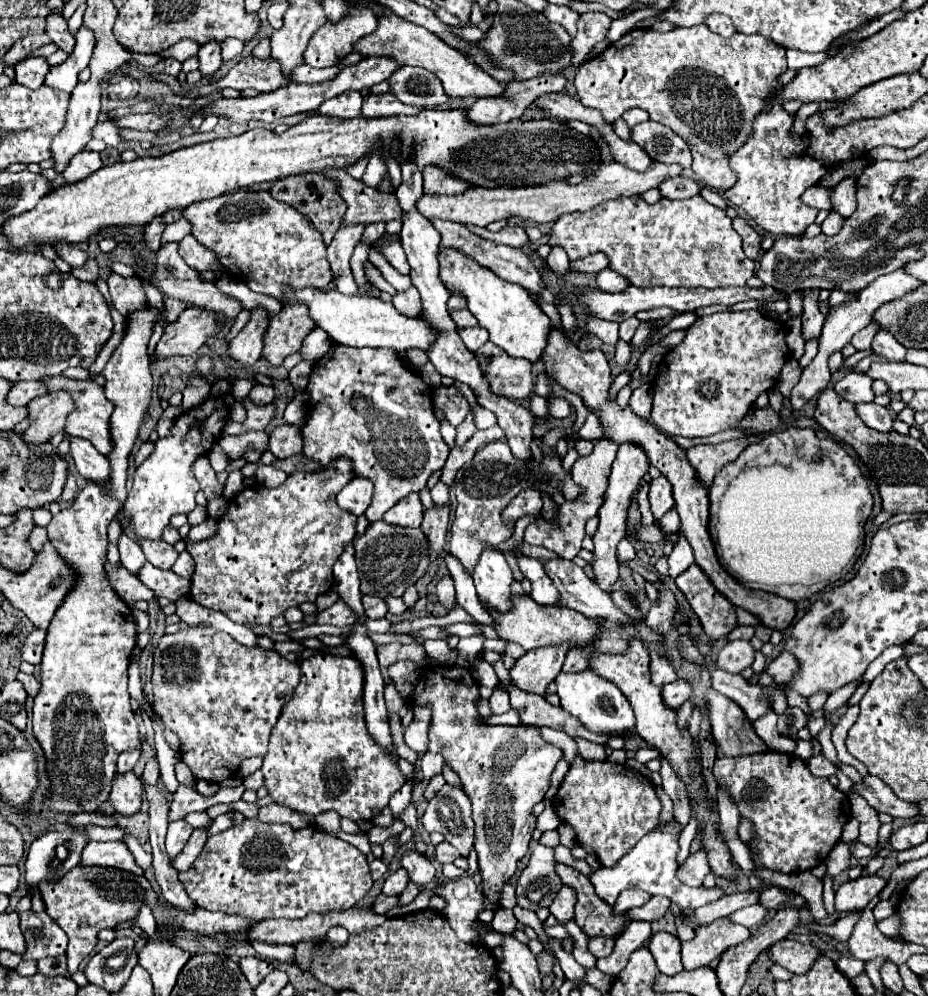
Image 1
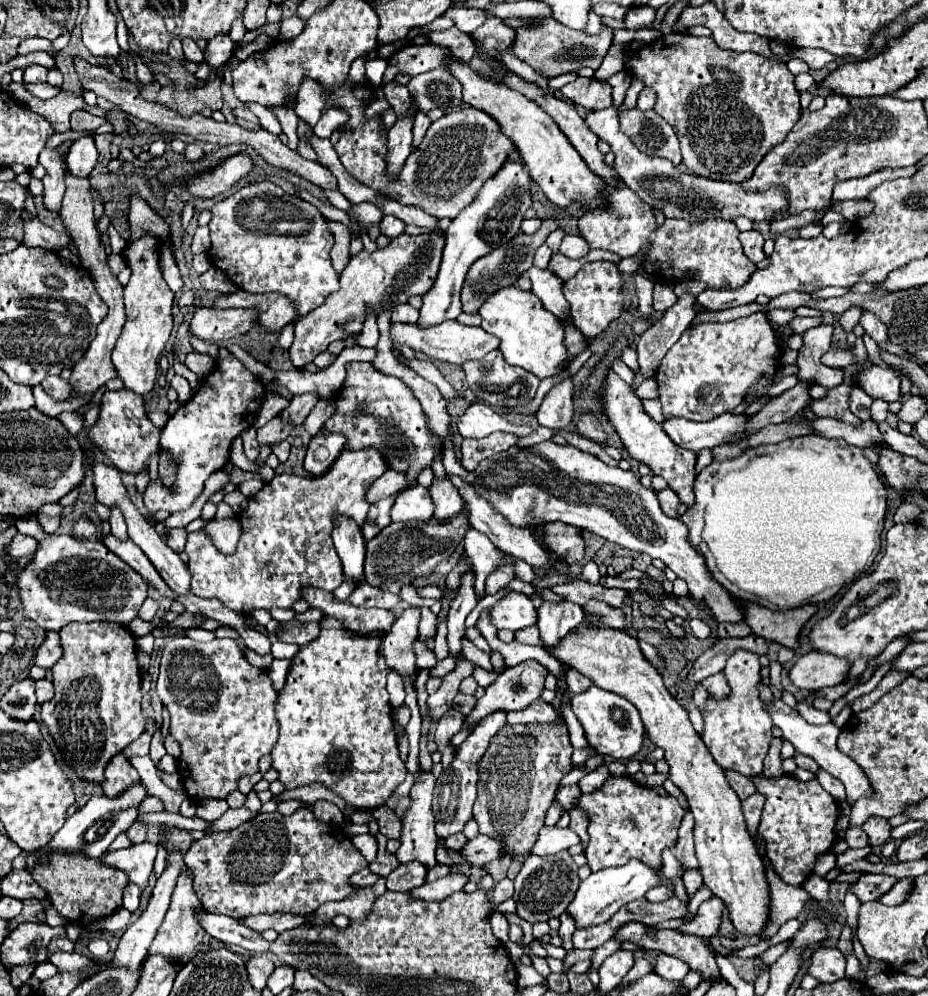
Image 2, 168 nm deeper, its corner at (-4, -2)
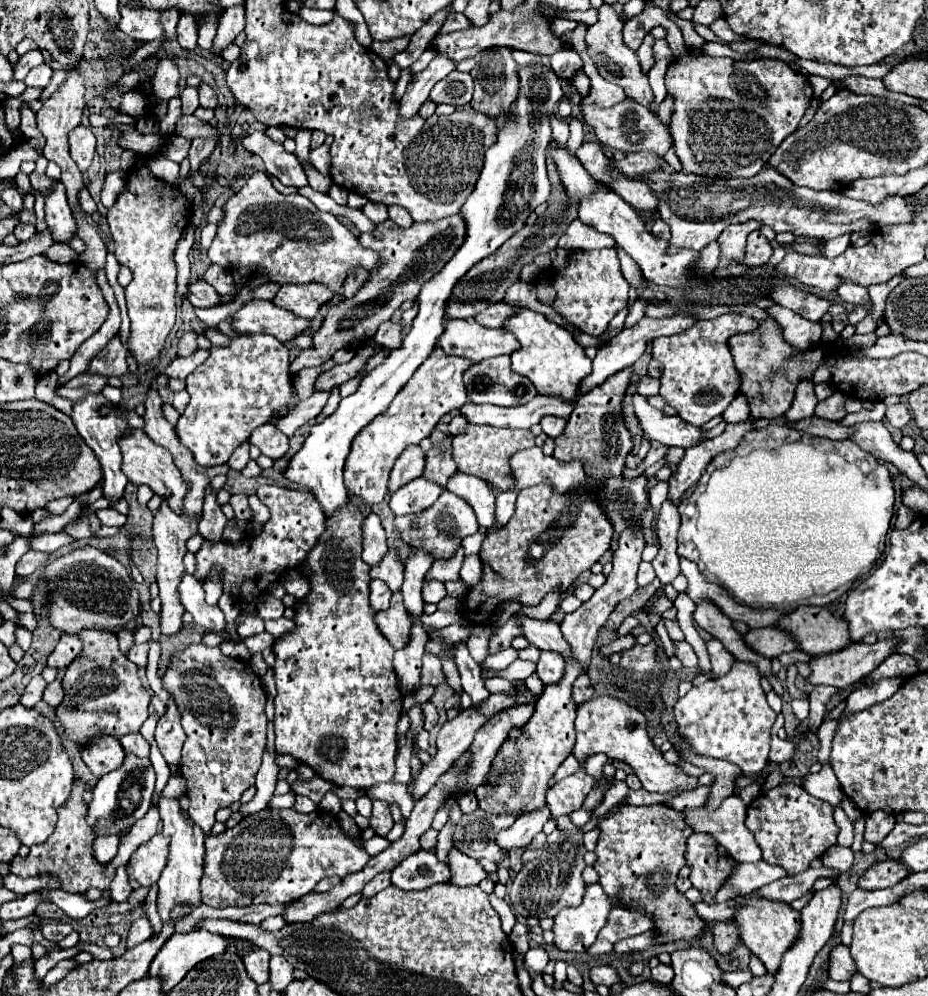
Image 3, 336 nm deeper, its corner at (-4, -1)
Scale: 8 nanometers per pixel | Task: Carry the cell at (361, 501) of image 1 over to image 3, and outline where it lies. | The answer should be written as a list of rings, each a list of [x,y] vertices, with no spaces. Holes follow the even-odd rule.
[[[410,445],[406,447],[406,451],[402,451],[402,455],[398,457],[398,461],[394,463],[394,469],[390,473],[390,493],[394,493],[398,487],[406,485],[406,481],[412,481],[416,477],[422,475],[422,467],[424,467],[426,455],[420,449],[420,445]]]

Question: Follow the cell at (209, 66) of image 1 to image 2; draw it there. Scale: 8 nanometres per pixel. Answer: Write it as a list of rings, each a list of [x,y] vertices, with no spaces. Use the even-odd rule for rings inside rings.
[[[218,36],[218,38],[212,38],[204,50],[204,60],[218,68],[222,64],[226,64],[230,60],[234,52],[234,42],[230,40],[230,36]]]

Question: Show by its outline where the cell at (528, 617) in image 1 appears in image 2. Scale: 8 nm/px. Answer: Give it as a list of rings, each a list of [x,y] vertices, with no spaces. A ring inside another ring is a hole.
[[[584,622],[570,630],[552,650],[548,648],[548,654],[588,676],[594,686],[616,692],[638,708],[648,740],[666,754],[670,780],[688,798],[696,822],[696,856],[704,884],[724,900],[732,924],[742,934],[760,934],[768,922],[770,894],[756,842],[746,830],[740,798],[730,788],[724,770],[714,762],[712,754],[708,754],[700,734],[692,728],[684,706],[668,692],[660,672],[644,658],[638,640],[628,632]]]

